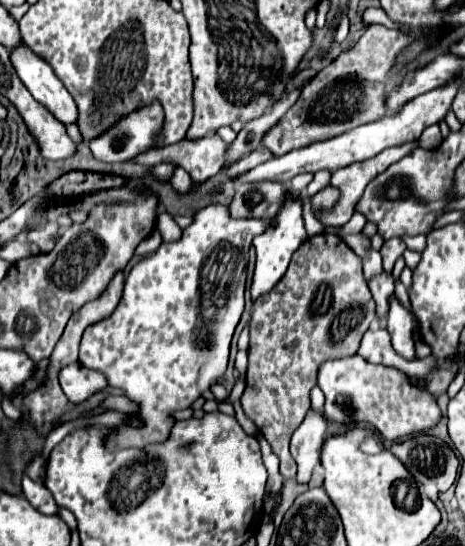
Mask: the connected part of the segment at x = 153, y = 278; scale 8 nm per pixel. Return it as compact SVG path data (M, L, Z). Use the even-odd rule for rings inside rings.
M213 203L195 215L191 227L183 231L183 237L175 243L163 243L155 253L141 257L131 269L123 297L117 309L97 325L89 325L81 339L79 363L89 369L105 373L111 387L119 387L125 395L139 403L139 415L145 419L143 429L119 425L107 439L107 449L123 449L137 445L143 449L149 443L165 441L173 427L171 413L187 409L203 391L223 377L229 361L229 345L233 331L241 319L245 305L245 277L247 257L255 235L267 229L271 219L235 219L229 213L229 205Z

